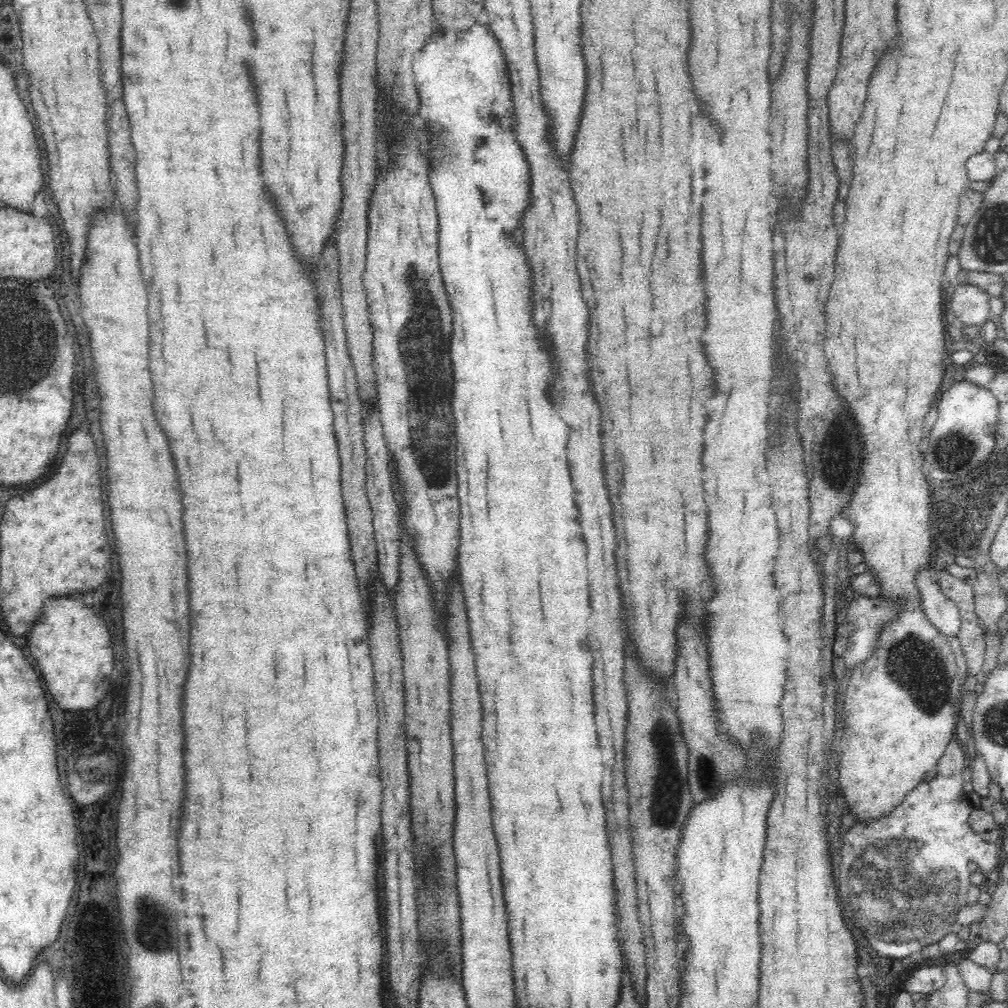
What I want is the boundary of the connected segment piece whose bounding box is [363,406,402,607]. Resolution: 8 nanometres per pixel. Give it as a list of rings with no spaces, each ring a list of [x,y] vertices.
[[[368,406],[368,414],[364,415],[364,445],[366,445],[366,489],[368,502],[372,509],[372,526],[378,555],[379,576],[387,588],[392,607],[396,604],[396,584],[398,584],[398,566],[400,566],[400,544],[402,544],[402,531],[400,531],[400,515],[396,505],[392,479],[390,479],[390,457],[383,435],[382,422],[378,407]]]

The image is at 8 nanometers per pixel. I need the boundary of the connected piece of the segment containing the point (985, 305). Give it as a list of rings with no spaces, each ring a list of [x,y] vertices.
[[[955,283],[949,306],[965,326],[980,326],[989,320],[989,294],[974,284]]]

